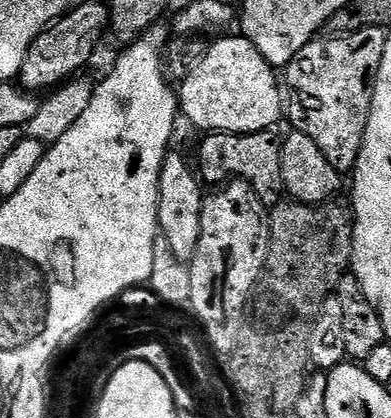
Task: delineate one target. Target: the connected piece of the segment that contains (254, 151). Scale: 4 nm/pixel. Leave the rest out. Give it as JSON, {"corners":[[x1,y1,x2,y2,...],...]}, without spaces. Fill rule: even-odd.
{"corners":[[271,132,261,134,212,134,199,146,197,170,207,184,222,184,232,180,248,182,264,207,281,202,285,191,281,180,281,142]]}

